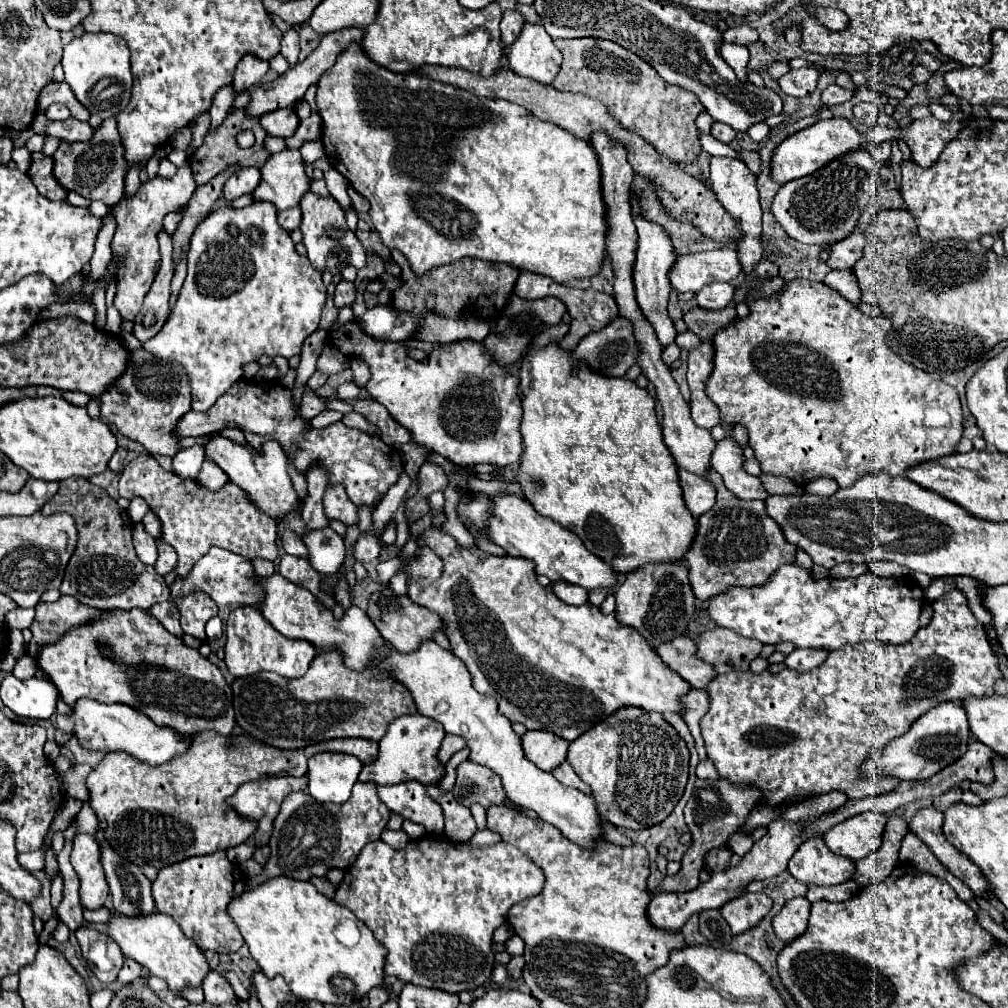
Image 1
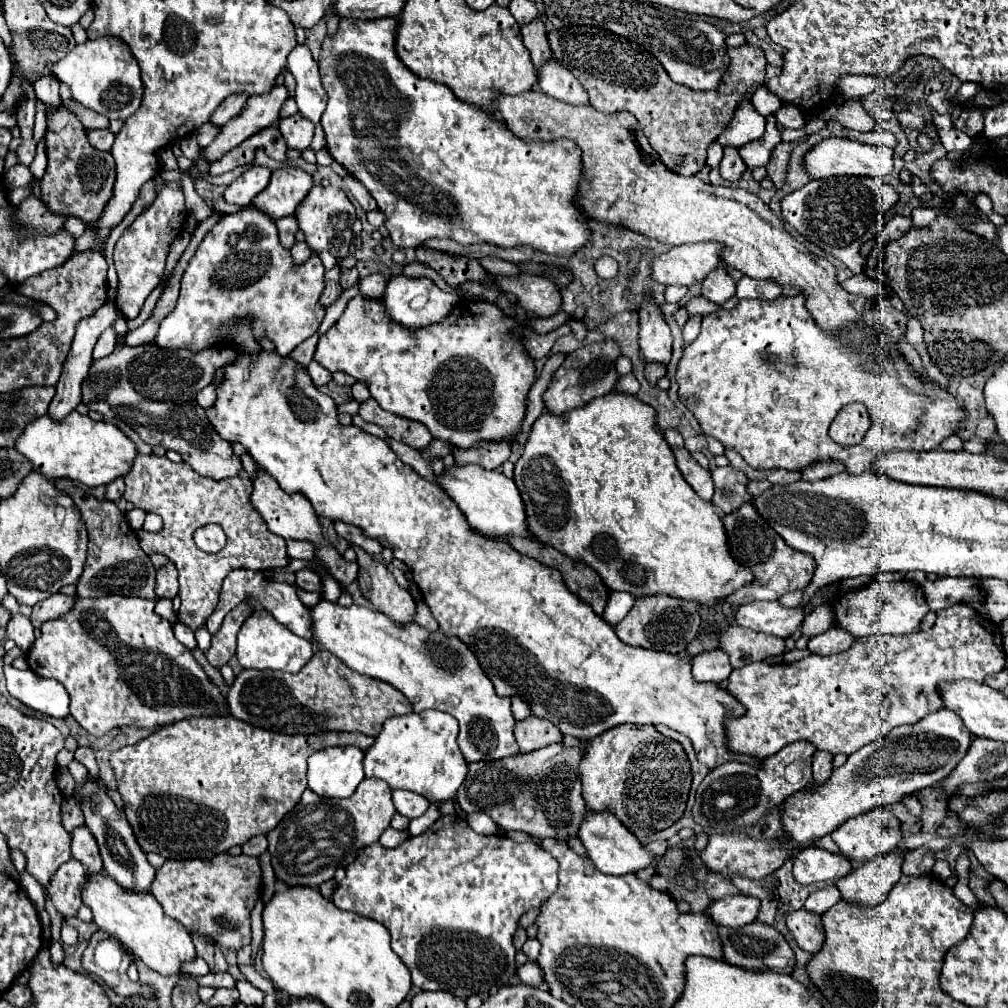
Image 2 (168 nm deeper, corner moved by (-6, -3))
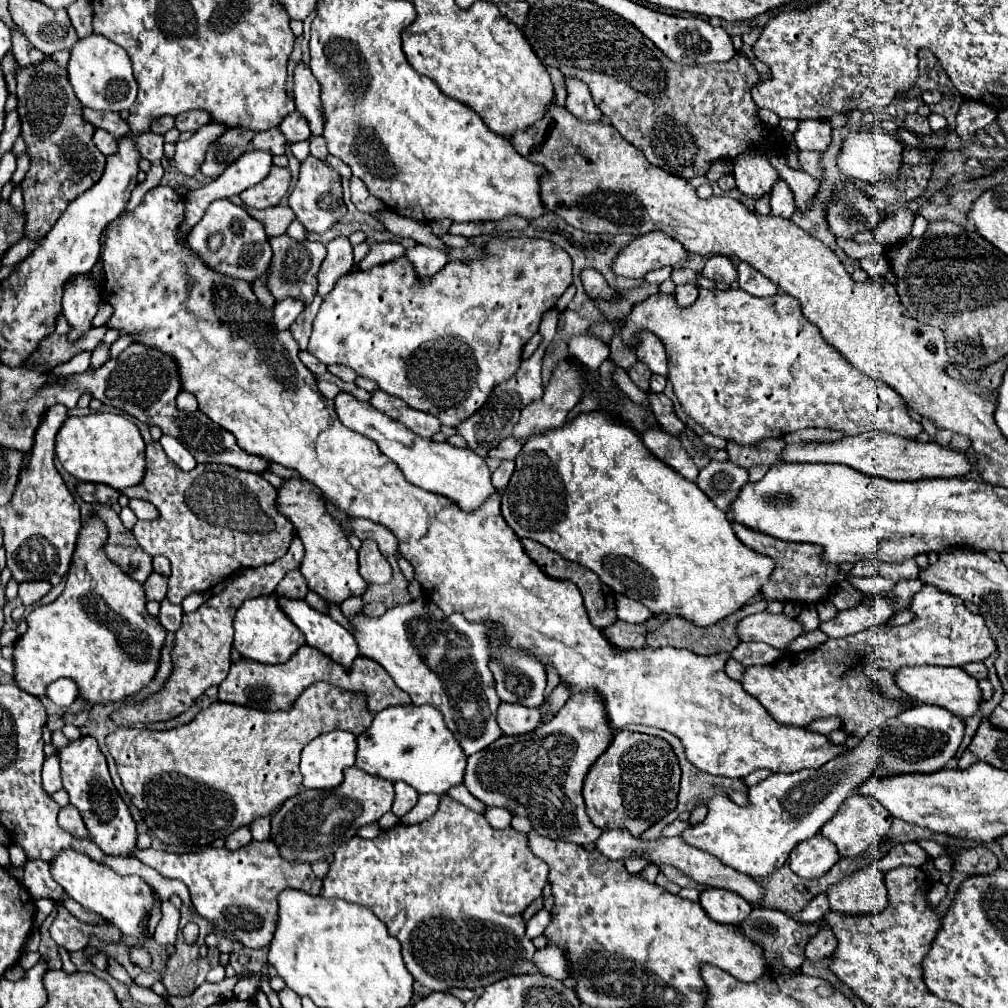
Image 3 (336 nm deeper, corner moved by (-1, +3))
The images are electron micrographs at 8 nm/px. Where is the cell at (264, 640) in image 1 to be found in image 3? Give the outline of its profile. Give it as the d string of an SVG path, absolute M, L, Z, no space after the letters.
M274 596L246 600L238 608L234 618L234 648L240 652L242 658L250 658L262 664L280 664L286 662L304 644L306 640L300 630L296 630L296 626L292 626L292 622L288 622L288 618L280 614Z

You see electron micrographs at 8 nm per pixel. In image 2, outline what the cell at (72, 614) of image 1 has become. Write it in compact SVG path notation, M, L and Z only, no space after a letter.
M57 592L33 606L31 622L33 622L33 626L41 626L45 620L53 620L53 618L59 618L65 612L69 612L73 608L73 604L75 604L75 598Z

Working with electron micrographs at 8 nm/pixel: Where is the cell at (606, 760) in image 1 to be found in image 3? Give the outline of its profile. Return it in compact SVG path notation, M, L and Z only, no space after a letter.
M618 730L606 752L590 766L582 796L586 812L598 828L626 828L640 836L646 828L668 816L676 808L680 786L680 766L672 746L658 736Z

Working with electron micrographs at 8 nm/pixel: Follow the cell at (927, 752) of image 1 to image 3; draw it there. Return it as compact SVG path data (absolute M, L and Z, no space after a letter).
M916 704L872 730L856 748L832 758L820 768L774 774L766 782L752 786L748 792L750 804L744 808L736 806L728 796L714 796L706 820L686 828L682 838L740 874L752 878L764 876L786 864L790 852L800 842L810 840L850 796L858 794L858 788L868 782L870 776L938 772L954 758L962 736L964 722L956 714L948 714L948 710L940 706Z

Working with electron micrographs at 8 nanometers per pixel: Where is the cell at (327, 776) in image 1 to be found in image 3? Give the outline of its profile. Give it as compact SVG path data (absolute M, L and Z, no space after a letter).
M336 730L322 734L314 738L304 750L302 750L302 760L300 760L300 772L304 776L304 788L314 788L314 790L330 790L342 784L344 780L344 770L354 766L354 756L356 756L356 736L352 732Z

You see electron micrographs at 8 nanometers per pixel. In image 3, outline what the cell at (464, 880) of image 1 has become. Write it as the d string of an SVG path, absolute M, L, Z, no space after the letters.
M442 796L436 814L420 824L398 824L384 830L374 840L352 838L334 854L334 864L324 878L322 896L342 898L370 908L402 946L408 972L430 990L448 992L450 988L484 988L502 978L516 974L532 974L532 940L526 938L522 912L542 894L548 882L548 866L528 848L524 832L494 830L466 806Z

